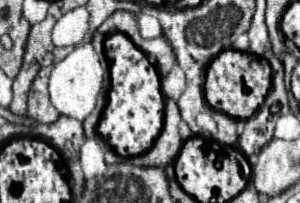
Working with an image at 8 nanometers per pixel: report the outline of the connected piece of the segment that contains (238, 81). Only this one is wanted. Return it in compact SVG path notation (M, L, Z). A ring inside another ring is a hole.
M224 50L220 52L206 72L206 100L212 106L212 110L224 112L232 118L246 120L250 118L260 104L264 102L268 90L272 84L272 68L268 60L252 54L252 52L240 52L240 50Z

